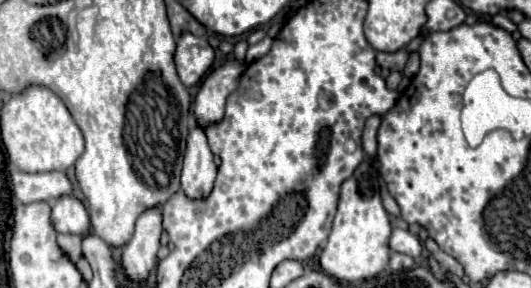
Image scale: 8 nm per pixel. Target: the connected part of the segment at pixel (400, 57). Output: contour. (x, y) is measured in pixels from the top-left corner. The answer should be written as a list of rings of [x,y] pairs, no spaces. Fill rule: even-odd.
[[[400,49],[396,53],[378,53],[376,55],[378,65],[384,69],[390,69],[390,71],[402,71],[406,65],[406,59],[408,59],[408,53],[404,49]]]

